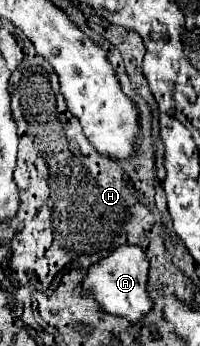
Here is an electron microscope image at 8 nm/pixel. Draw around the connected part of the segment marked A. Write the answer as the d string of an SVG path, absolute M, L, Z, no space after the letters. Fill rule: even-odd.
M123 245L123 247L117 247L109 257L89 267L83 287L93 293L101 309L105 309L107 313L123 315L131 321L137 321L145 317L153 307L153 301L147 295L147 273L149 273L149 263L143 251L133 245Z

